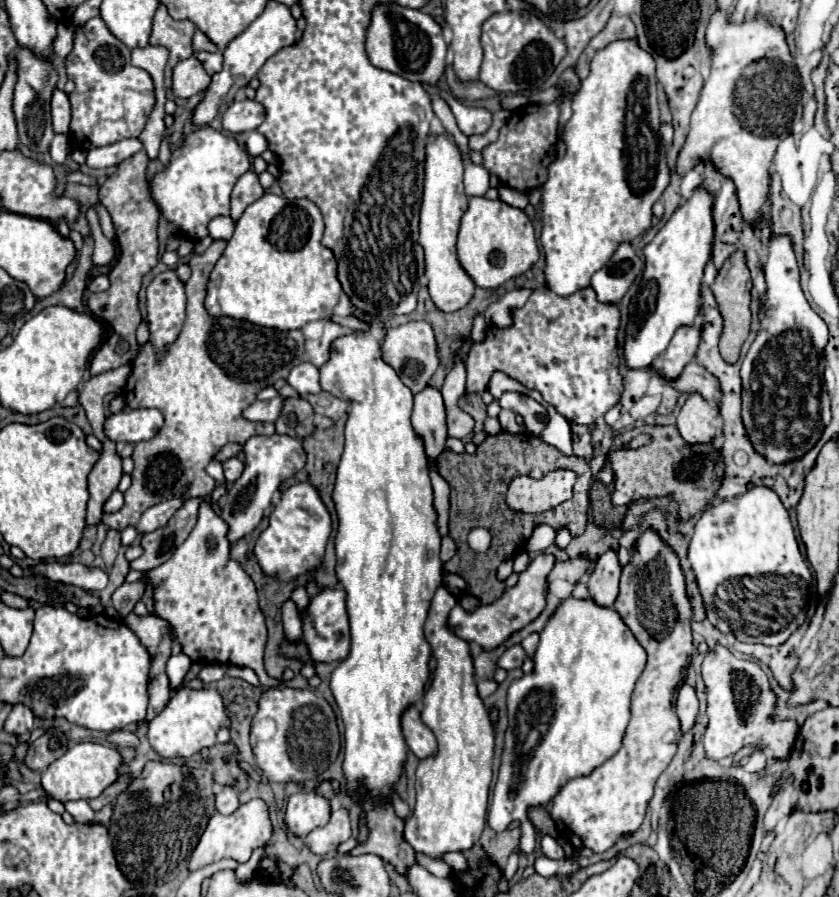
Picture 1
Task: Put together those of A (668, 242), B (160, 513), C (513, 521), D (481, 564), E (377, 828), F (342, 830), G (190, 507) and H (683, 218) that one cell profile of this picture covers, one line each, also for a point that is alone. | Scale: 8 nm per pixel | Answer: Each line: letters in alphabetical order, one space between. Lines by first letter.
A H
B
C D
E
F
G

